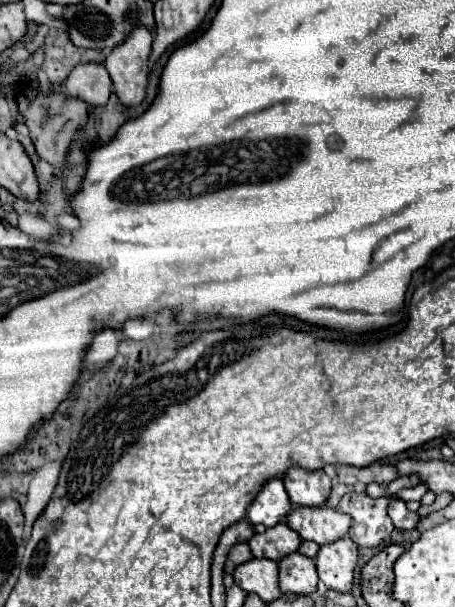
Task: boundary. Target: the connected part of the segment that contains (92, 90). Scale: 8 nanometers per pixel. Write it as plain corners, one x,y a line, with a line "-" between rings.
87,62
77,64
65,80
65,92
73,98
81,98
87,104
107,104
111,94
111,78
103,64

